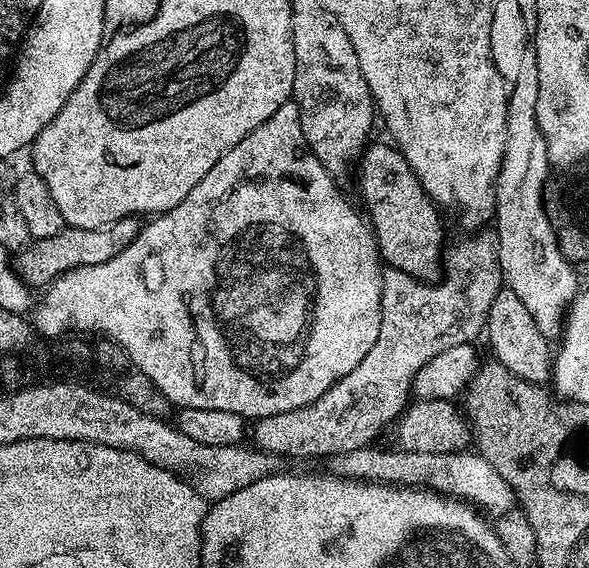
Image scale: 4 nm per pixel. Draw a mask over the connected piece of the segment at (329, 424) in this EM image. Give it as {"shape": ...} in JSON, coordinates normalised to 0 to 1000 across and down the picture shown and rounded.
{"shape":[[[805,408],[798,419],[784,419],[771,435],[754,447],[754,488],[749,493],[720,496],[715,489],[701,489],[684,475],[650,474],[649,512],[645,514],[645,592],[638,592],[638,606],[625,613],[625,627],[591,655],[577,669],[543,697],[543,704],[530,704],[516,718],[503,718],[496,725],[475,725],[469,732],[440,736],[430,745],[430,783],[450,799],[470,799],[480,808],[491,806],[548,806],[584,796],[598,796],[613,785],[630,783],[649,762],[660,759],[666,746],[681,736],[699,701],[699,681],[706,655],[733,634],[733,627],[747,627],[754,613],[803,604],[805,593],[817,590],[825,577],[829,542],[835,542],[835,528],[856,509],[849,458],[846,456],[846,428],[840,414]]]}

